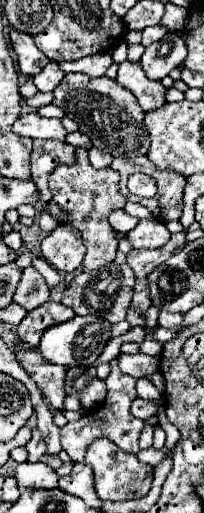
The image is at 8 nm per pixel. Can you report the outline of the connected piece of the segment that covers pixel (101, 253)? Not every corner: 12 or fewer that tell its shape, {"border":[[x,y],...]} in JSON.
{"border":[[74,166],[48,176],[54,202],[86,246],[82,272],[116,256],[108,212],[124,208],[118,172]]}

